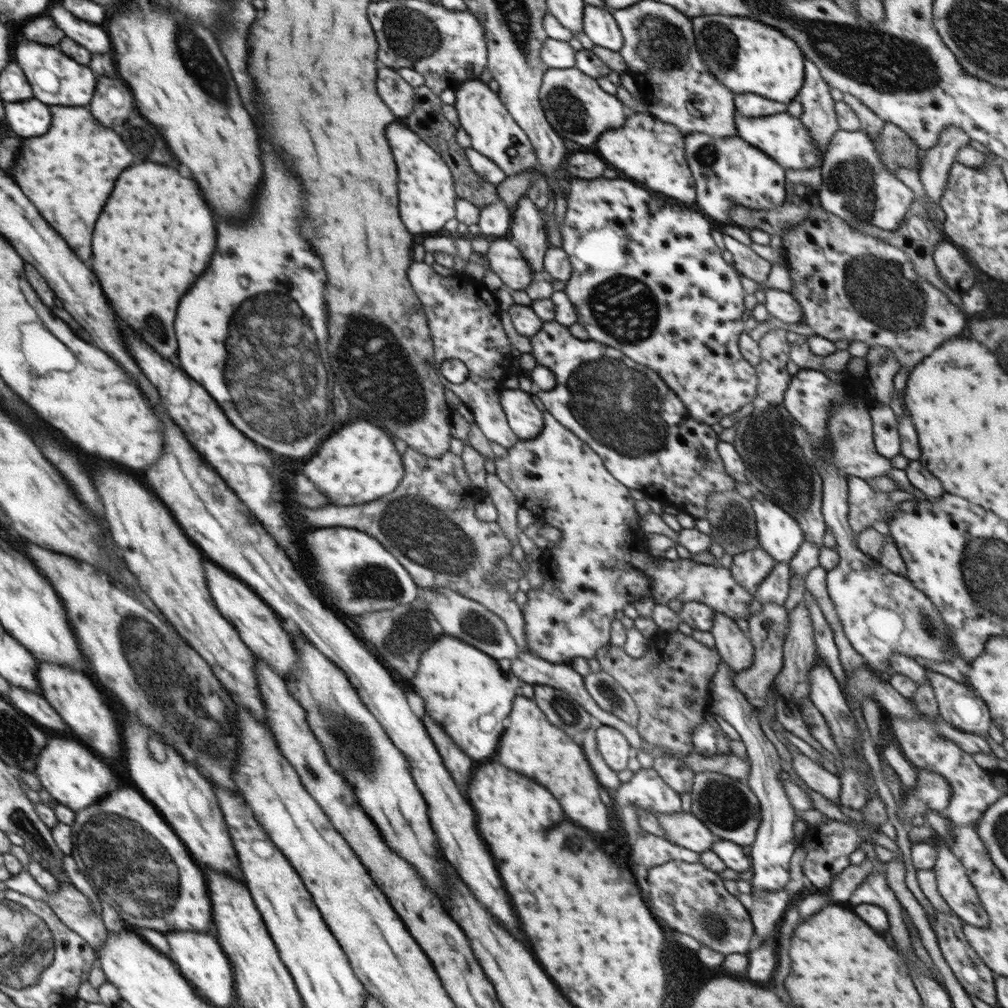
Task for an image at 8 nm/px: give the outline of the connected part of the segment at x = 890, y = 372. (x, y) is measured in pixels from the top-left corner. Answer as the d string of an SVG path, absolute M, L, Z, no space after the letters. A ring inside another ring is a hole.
M874 346L868 351L866 358L868 376L876 389L878 402L889 405L893 387L893 378L900 370L901 364L890 348Z

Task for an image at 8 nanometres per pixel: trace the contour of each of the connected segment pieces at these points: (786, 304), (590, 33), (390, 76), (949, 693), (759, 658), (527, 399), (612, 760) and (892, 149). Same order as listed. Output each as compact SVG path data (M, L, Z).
M766 288L765 296L764 306L771 317L788 324L803 321L803 310L800 303L789 292Z
M586 4L583 12L583 32L596 46L619 52L624 39L610 10Z
M382 68L378 72L378 94L384 104L396 116L408 116L414 110L414 87L406 84L402 76L390 68Z
M928 669L927 679L932 684L939 706L939 714L950 726L962 732L984 738L990 728L990 714L986 704L972 692L939 672Z
M766 602L762 604L760 613L752 615L748 620L748 637L754 647L754 660L750 667L735 673L734 686L745 694L747 701L756 708L771 707L770 687L777 674L783 667L783 646L785 643L785 630L789 626L789 614L786 614L784 605Z
M503 387L500 400L508 424L519 439L530 440L542 432L543 412L534 405L531 394Z
M596 725L595 735L600 754L605 763L616 772L628 766L628 760L633 754L627 738L615 728L606 725Z
M885 122L874 146L881 154L883 163L894 173L898 166L912 168L919 172L926 150L916 145L912 138L898 126Z

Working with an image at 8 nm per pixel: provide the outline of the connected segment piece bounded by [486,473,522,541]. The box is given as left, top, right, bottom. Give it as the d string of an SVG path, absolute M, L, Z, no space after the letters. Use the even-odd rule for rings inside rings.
M486 475L487 495L493 500L497 508L497 520L503 533L509 541L514 541L522 530L518 528L516 512L521 504L517 501L515 494L496 476Z

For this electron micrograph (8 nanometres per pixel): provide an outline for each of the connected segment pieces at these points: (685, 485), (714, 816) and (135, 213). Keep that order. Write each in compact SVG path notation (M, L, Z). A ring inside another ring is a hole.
M555 320L544 321L542 328L530 337L530 343L537 364L549 368L555 376L555 384L550 390L535 395L543 402L546 411L562 426L582 438L602 458L608 472L624 486L641 490L650 500L662 501L671 510L688 510L688 514L698 519L706 516L707 500L711 492L735 489L734 479L725 471L717 451L720 439L716 432L710 425L692 418L680 397L646 366L636 364L616 348L591 339L582 341L574 338L569 327Z
M705 770L693 775L691 813L720 839L731 840L741 847L752 845L762 820L761 805L748 783L737 778Z
M152 162L126 168L126 176L118 180L118 192L106 204L106 216L98 220L92 268L98 272L106 296L114 300L122 322L174 364L181 363L174 328L178 302L210 264L214 246L214 218L196 182Z

